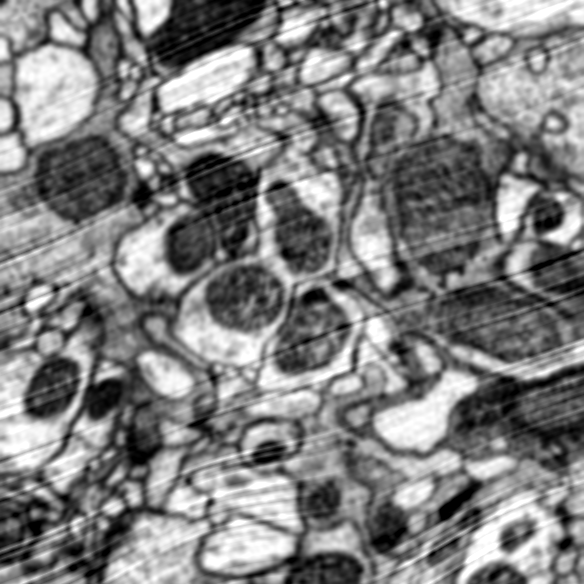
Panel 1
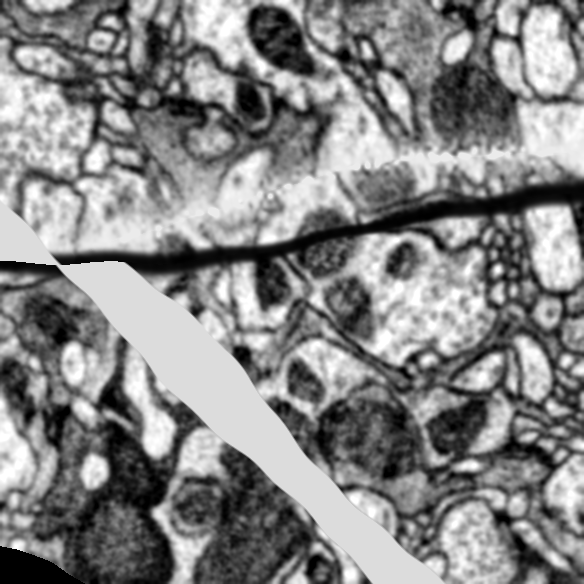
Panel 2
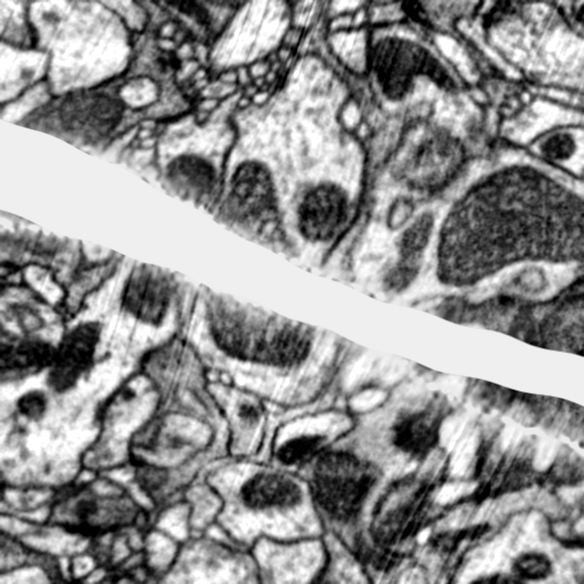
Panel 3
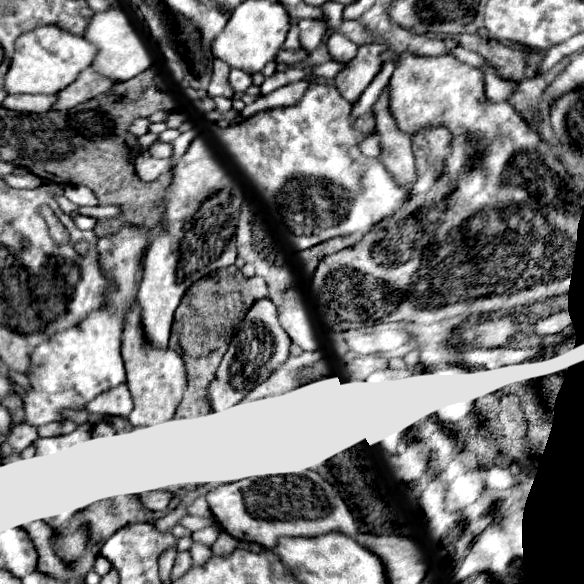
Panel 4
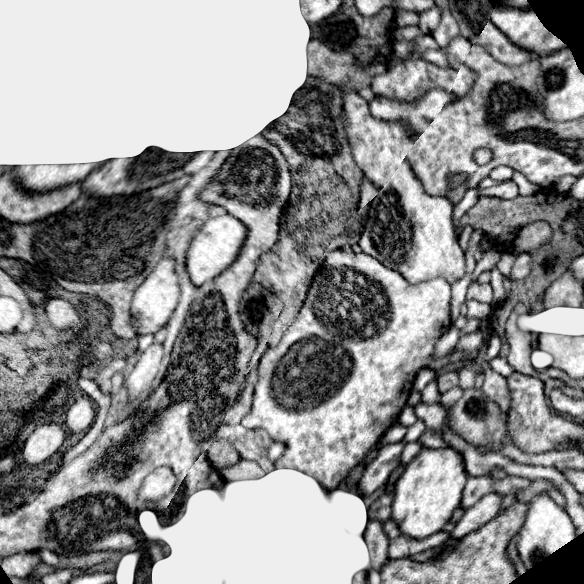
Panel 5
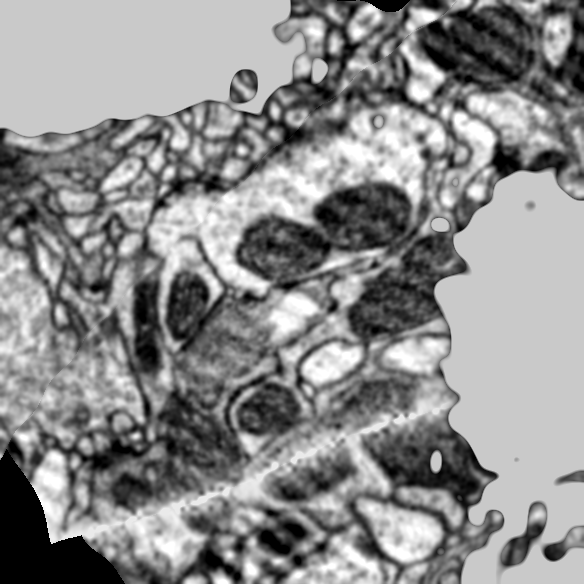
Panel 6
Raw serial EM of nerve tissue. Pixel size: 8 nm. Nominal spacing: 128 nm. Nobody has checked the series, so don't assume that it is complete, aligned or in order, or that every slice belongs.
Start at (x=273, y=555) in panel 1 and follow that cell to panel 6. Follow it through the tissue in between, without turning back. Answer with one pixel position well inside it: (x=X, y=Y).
(x=407, y=536)

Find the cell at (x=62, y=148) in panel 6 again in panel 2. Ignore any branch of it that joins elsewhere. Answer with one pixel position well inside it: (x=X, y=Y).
(x=508, y=14)

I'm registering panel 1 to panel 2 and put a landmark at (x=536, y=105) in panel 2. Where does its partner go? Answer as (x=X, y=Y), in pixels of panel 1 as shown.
(x=43, y=117)

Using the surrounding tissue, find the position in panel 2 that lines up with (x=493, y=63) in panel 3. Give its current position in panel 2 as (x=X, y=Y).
(x=455, y=519)

